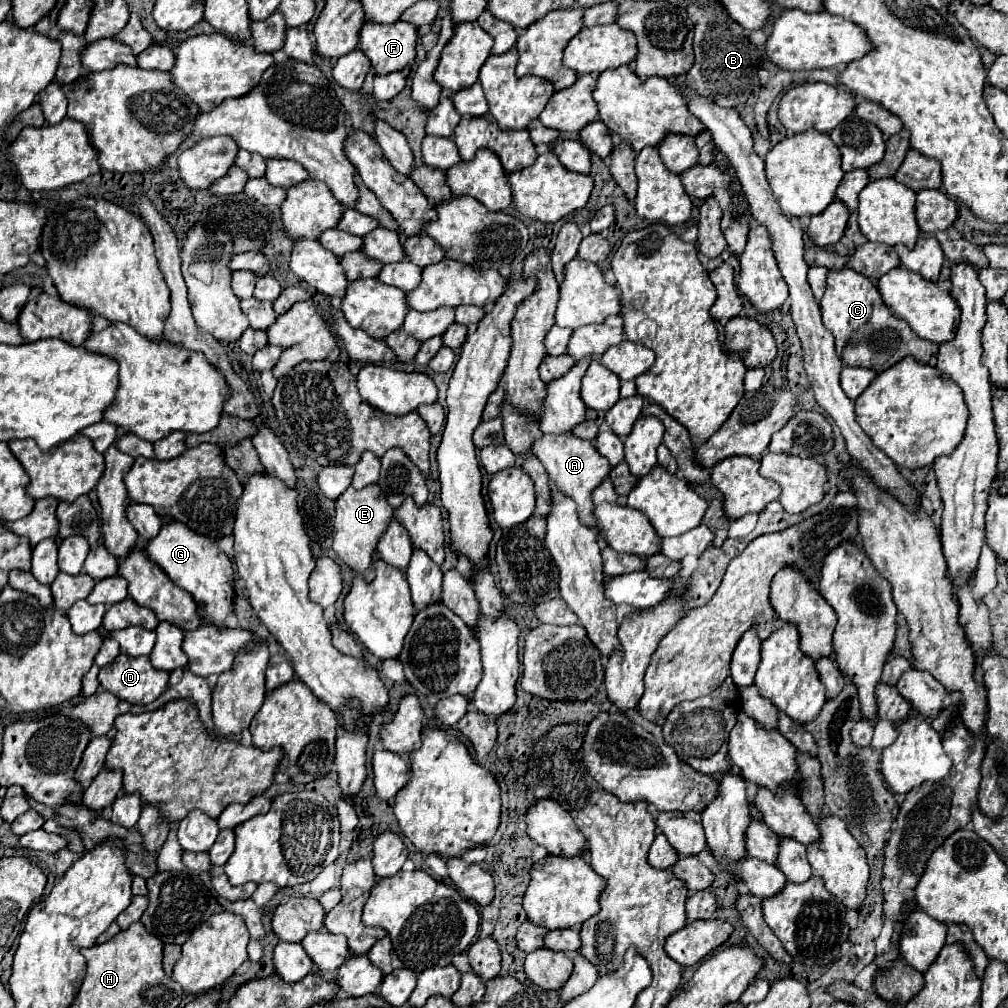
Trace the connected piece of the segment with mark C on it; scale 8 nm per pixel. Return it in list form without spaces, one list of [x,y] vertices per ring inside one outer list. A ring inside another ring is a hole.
[[[839,269],[827,273],[827,289],[821,299],[821,311],[823,325],[833,333],[835,349],[845,365],[865,365],[867,369],[875,369],[877,373],[881,373],[889,369],[889,365],[901,361],[905,355],[917,357],[919,363],[927,363],[931,359],[929,341],[917,337],[905,321],[897,319],[883,303],[871,279],[853,269]]]

